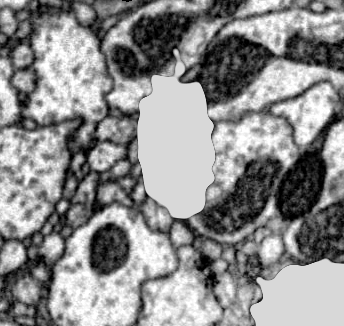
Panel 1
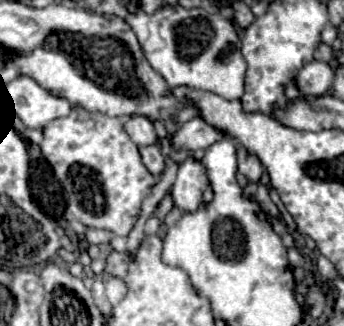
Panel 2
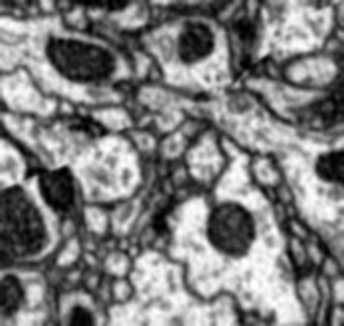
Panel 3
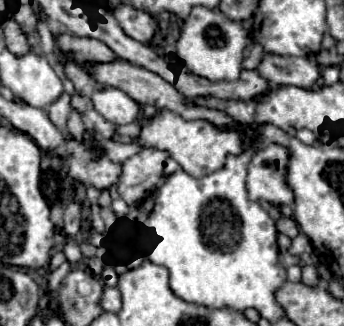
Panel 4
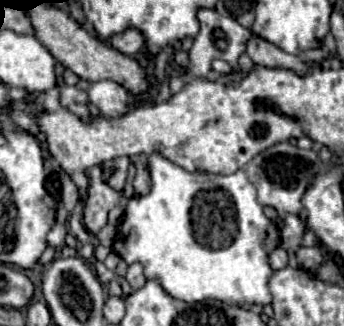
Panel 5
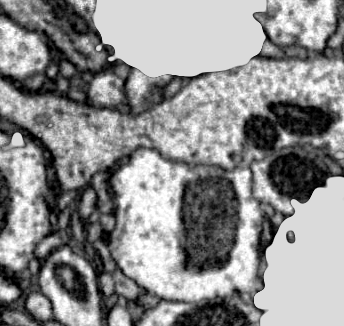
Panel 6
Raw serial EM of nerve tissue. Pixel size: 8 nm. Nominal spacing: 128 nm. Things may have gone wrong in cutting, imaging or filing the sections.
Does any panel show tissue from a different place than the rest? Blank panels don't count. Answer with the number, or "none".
none

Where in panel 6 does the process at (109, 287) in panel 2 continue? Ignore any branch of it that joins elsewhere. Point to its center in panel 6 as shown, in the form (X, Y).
(121, 325)

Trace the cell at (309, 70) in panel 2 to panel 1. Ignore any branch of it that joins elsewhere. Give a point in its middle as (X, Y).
(23, 79)

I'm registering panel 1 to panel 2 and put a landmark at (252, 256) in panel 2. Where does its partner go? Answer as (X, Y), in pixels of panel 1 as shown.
(91, 256)

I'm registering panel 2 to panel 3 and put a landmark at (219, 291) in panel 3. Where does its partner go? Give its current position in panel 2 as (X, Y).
(211, 295)

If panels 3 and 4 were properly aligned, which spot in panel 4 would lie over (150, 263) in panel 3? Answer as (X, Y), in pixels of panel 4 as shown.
(142, 267)

